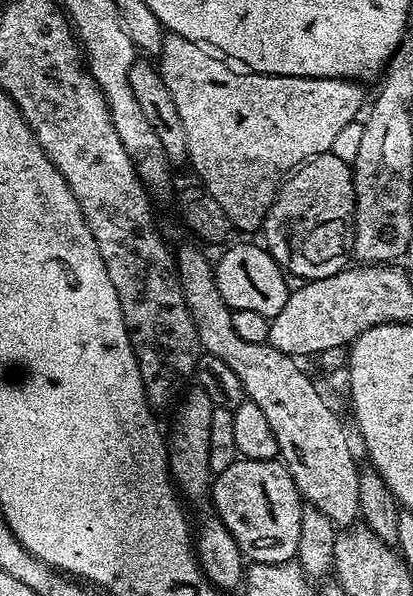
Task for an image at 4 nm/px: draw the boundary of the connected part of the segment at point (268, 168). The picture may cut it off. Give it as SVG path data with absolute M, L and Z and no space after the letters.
M171 33L163 37L162 49L156 55L160 76L164 84L168 84L168 92L172 92L172 100L176 100L176 112L180 112L180 120L184 123L184 136L188 140L186 157L198 173L197 181L216 204L220 204L235 231L261 231L266 213L287 177L303 162L331 153L336 136L359 117L363 109L362 90L358 87L361 85L348 78L301 78L253 72L233 74L217 60L199 43Z

